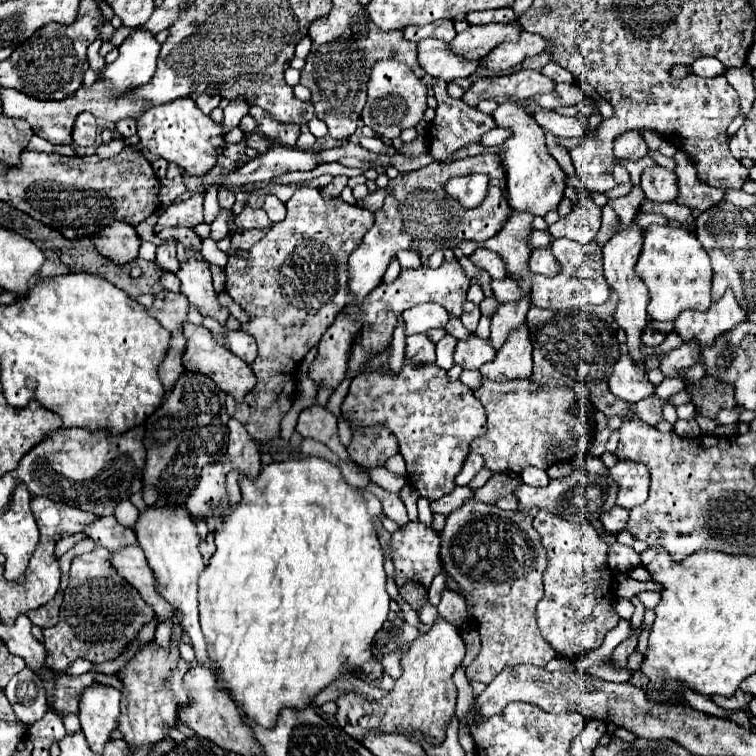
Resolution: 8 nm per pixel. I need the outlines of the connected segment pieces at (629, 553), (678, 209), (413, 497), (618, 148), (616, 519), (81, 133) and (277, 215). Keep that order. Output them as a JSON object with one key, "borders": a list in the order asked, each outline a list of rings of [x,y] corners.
{"borders":[[[[613,544],[609,550],[609,568],[615,574],[625,574],[633,568],[637,568],[641,564],[639,554],[631,548],[631,546],[623,546],[623,544]]],[[[645,200],[641,210],[645,212],[659,212],[669,216],[671,220],[675,220],[677,224],[689,224],[695,232],[695,218],[693,218],[693,210],[689,210],[687,206],[675,206],[675,204],[651,204],[651,200]]],[[[411,484],[405,485],[399,493],[399,496],[406,506],[410,521],[418,520],[417,501],[420,497],[419,493]]],[[[629,130],[615,140],[613,154],[617,160],[639,160],[639,158],[645,158],[647,152],[649,148],[637,130]]],[[[613,508],[611,512],[605,512],[603,516],[601,516],[601,522],[603,522],[603,528],[605,528],[605,532],[609,532],[609,534],[619,534],[619,532],[623,532],[623,530],[627,530],[625,526],[627,526],[627,514],[629,510],[625,510],[625,508]]],[[[89,112],[77,116],[73,128],[73,142],[77,146],[91,146],[95,142],[95,136],[97,136],[97,120]]],[[[267,196],[265,204],[263,204],[263,210],[271,218],[271,222],[281,222],[285,218],[285,214],[287,214],[285,204],[277,196]]]]}

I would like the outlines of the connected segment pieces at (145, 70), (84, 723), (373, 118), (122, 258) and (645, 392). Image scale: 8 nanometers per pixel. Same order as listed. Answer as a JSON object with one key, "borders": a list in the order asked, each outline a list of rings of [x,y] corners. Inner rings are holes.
{"borders":[[[[135,30],[117,48],[119,56],[113,64],[105,66],[103,74],[113,82],[111,94],[129,92],[151,80],[161,44],[147,30]]],[[[93,684],[83,690],[79,700],[81,730],[89,742],[89,748],[97,754],[103,752],[109,734],[117,728],[121,692],[111,686]]],[[[379,60],[369,74],[367,82],[367,104],[361,112],[361,120],[365,126],[381,134],[383,138],[397,138],[401,130],[417,126],[427,110],[427,88],[415,74],[395,60]]],[[[115,222],[111,224],[111,228],[103,228],[103,232],[99,232],[99,236],[93,236],[91,242],[97,252],[115,266],[125,266],[133,262],[139,256],[141,246],[135,228],[123,222]]],[[[621,356],[613,368],[609,380],[611,392],[625,402],[639,402],[649,396],[655,396],[655,384],[649,382],[647,372],[639,368],[631,356]]]]}

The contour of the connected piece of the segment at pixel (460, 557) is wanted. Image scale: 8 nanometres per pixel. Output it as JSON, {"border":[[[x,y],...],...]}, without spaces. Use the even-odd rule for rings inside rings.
{"border":[[[467,500],[463,508],[451,512],[447,516],[447,524],[441,536],[441,562],[443,574],[457,582],[459,590],[465,594],[465,602],[469,604],[468,616],[475,620],[477,632],[481,636],[481,652],[467,666],[467,678],[489,684],[503,668],[519,666],[519,664],[535,664],[545,666],[551,658],[555,658],[555,650],[549,648],[547,640],[541,636],[537,628],[535,606],[543,598],[543,570],[547,566],[545,552],[539,544],[539,534],[531,524],[529,512],[509,512],[501,510],[493,504],[485,504],[479,500]]]}

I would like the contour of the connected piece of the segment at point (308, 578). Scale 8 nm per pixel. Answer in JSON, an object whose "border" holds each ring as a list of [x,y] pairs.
{"border":[[[309,456],[303,460],[291,458],[281,464],[269,464],[267,468],[261,470],[261,476],[257,476],[257,480],[243,478],[241,492],[243,492],[243,500],[239,502],[239,506],[233,508],[231,516],[221,522],[221,528],[217,528],[217,536],[215,536],[217,550],[211,556],[209,566],[203,570],[199,578],[199,616],[201,616],[203,636],[207,642],[207,654],[209,654],[211,664],[217,670],[215,688],[225,690],[233,698],[233,702],[241,706],[243,714],[251,718],[255,724],[263,728],[273,728],[283,708],[301,710],[301,708],[311,706],[313,698],[321,690],[331,686],[341,674],[349,672],[355,678],[367,676],[373,682],[383,678],[383,668],[371,654],[373,636],[383,626],[389,612],[389,594],[385,590],[387,576],[383,570],[383,554],[381,554],[381,546],[379,546],[375,526],[373,526],[373,516],[383,518],[383,508],[381,508],[381,502],[373,494],[369,492],[357,494],[355,488],[351,488],[343,480],[335,464],[315,458],[315,456]]]}

